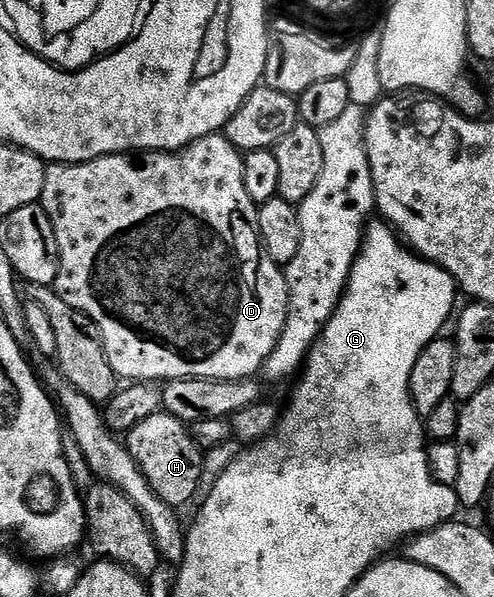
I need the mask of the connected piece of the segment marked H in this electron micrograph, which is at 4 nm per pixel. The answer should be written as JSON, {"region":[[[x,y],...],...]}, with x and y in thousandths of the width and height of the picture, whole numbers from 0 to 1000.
{"region":[[[332,690],[308,693],[289,704],[289,710],[273,710],[273,717],[261,722],[257,745],[273,777],[281,777],[298,811],[306,811],[322,838],[352,851],[368,851],[397,831],[407,814],[411,755],[385,730],[377,709]]]}

